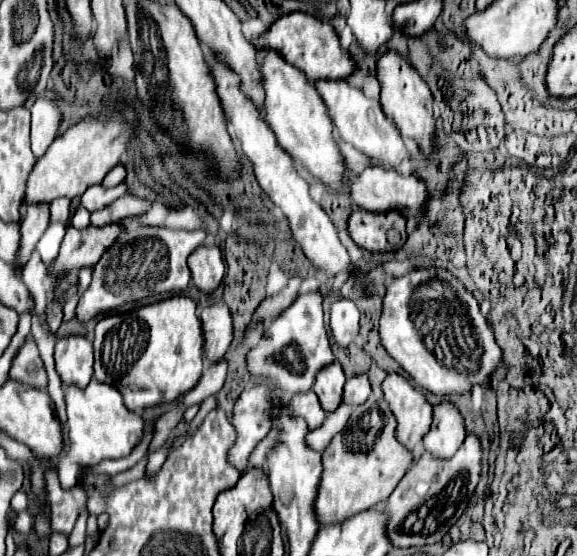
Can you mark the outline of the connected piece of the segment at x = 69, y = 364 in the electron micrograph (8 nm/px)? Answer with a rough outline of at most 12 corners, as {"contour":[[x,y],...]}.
{"contour":[[61,337],[55,367],[63,385],[85,387],[93,375],[93,343]]}

